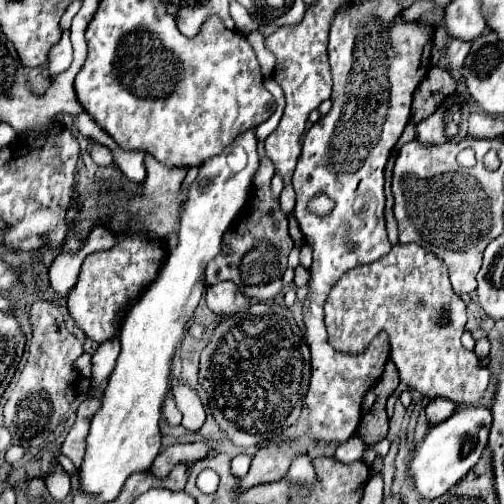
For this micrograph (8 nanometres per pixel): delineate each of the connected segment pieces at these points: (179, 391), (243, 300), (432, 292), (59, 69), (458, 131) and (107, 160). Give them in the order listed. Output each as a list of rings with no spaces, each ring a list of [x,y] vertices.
[[[173,379],[173,381],[171,381],[171,393],[173,393],[173,397],[175,397],[177,409],[179,409],[181,415],[183,415],[181,425],[183,425],[187,431],[199,431],[201,425],[205,423],[205,409],[203,409],[203,403],[201,403],[197,391],[191,389],[185,381]]]
[[[223,281],[207,289],[207,305],[213,313],[229,317],[241,309],[247,309],[249,299],[231,281]]]
[[[393,245],[391,253],[381,257],[377,263],[361,265],[345,273],[331,289],[325,303],[325,325],[329,331],[329,343],[343,353],[359,353],[359,347],[367,347],[369,341],[385,329],[391,337],[391,361],[399,371],[399,379],[409,387],[427,397],[445,397],[457,405],[479,405],[485,393],[491,373],[477,359],[475,351],[467,351],[461,345],[465,331],[467,313],[465,301],[451,289],[445,265],[429,251],[419,245]]]
[[[63,33],[61,41],[49,51],[49,63],[47,63],[47,69],[49,73],[55,77],[59,73],[63,73],[71,61],[73,61],[73,49],[71,49],[71,41],[69,41],[69,33]]]
[[[453,93],[449,95],[437,111],[417,123],[415,139],[425,145],[441,145],[441,143],[455,143],[467,137],[467,117],[469,117],[467,101]]]
[[[93,143],[91,147],[91,157],[97,165],[113,165],[113,155],[111,151],[105,147],[105,145],[99,145],[99,143]]]

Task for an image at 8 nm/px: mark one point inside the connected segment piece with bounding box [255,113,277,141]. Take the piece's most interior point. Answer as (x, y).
(264, 129)

